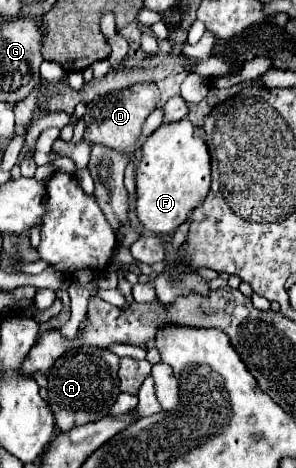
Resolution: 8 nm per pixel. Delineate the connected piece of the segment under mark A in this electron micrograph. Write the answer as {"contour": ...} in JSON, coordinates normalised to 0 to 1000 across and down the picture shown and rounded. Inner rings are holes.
{"contour":[[[250,741],[250,750],[230,750],[189,767],[162,793],[162,844],[169,874],[203,921],[230,921],[257,908],[291,908],[365,887],[378,861],[405,844],[399,776],[399,759],[331,741]]]}

